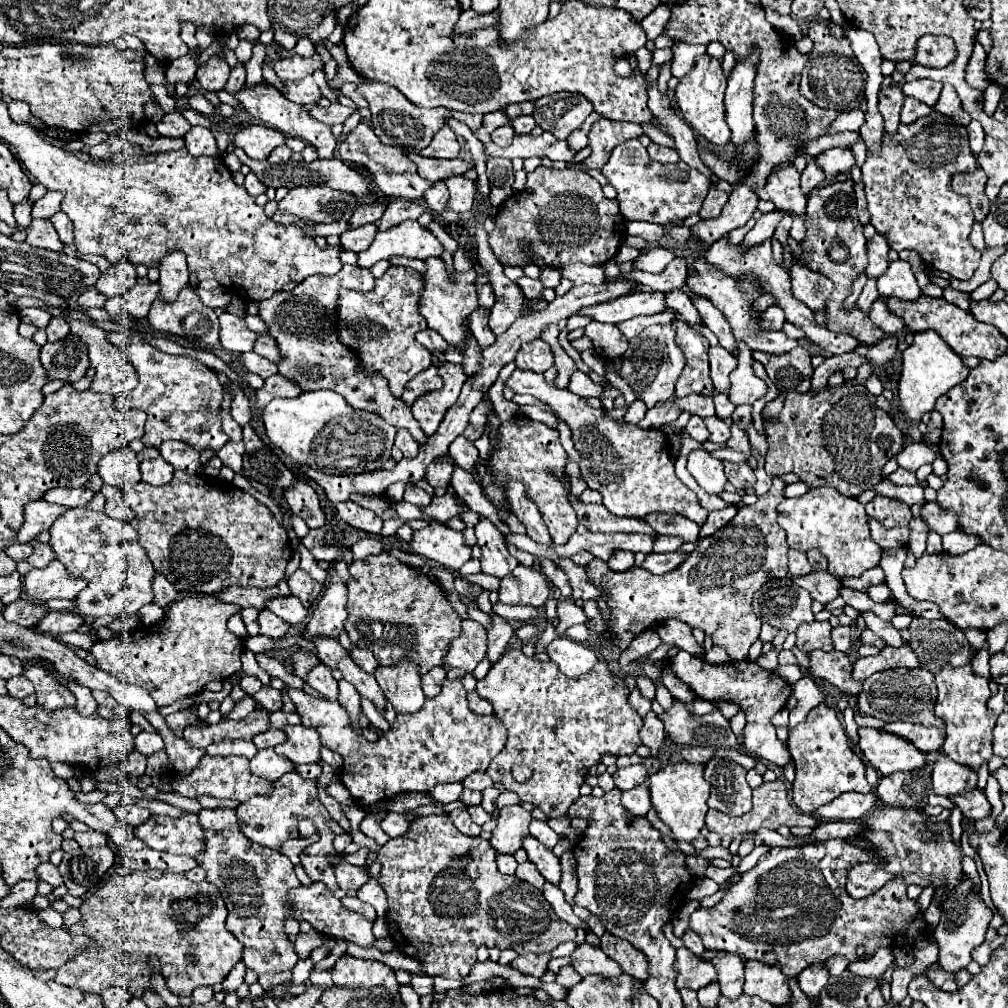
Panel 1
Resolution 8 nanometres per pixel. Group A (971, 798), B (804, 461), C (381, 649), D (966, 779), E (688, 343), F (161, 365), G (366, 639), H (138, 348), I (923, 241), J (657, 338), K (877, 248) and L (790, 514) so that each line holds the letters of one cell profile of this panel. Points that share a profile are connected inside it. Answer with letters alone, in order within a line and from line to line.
A
B
C G
D
E
F H
I
J
K
L

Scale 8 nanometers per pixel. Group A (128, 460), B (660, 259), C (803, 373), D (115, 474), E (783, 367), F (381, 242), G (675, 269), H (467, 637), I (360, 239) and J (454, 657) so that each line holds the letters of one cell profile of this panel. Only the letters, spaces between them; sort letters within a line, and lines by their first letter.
A D
B
C E
F
G
H J
I

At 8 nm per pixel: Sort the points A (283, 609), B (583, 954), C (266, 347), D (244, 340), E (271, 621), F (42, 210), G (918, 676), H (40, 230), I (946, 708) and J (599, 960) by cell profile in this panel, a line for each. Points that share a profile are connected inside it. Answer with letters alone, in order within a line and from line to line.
A
B J
C
D
E
F
G
H
I

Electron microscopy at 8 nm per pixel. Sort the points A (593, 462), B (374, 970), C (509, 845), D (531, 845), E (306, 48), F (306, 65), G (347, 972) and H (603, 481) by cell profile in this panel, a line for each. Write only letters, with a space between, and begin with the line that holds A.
A H
B G
C
D
E
F

